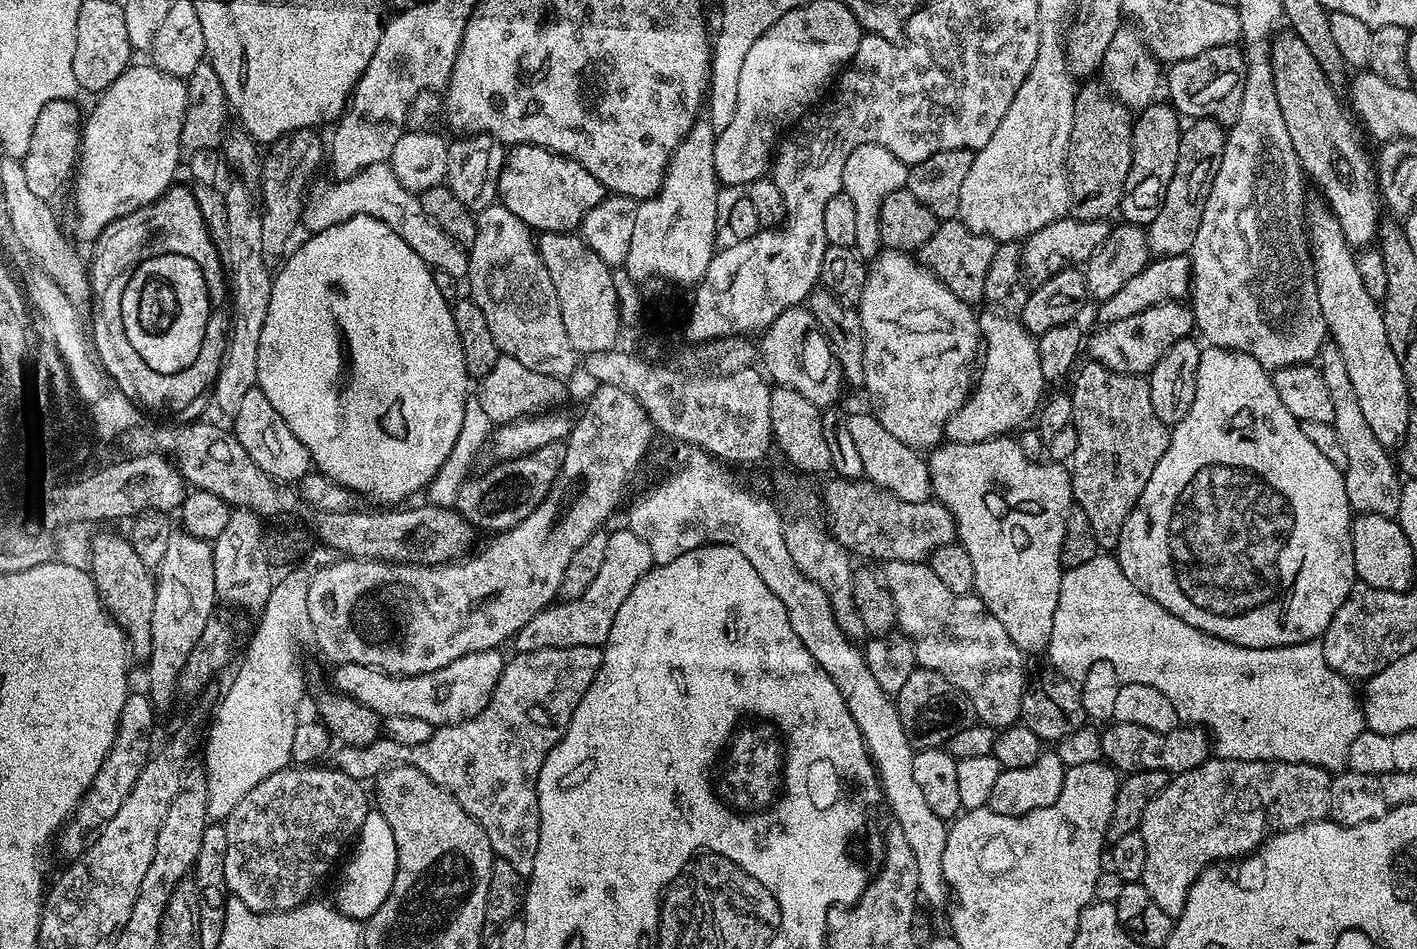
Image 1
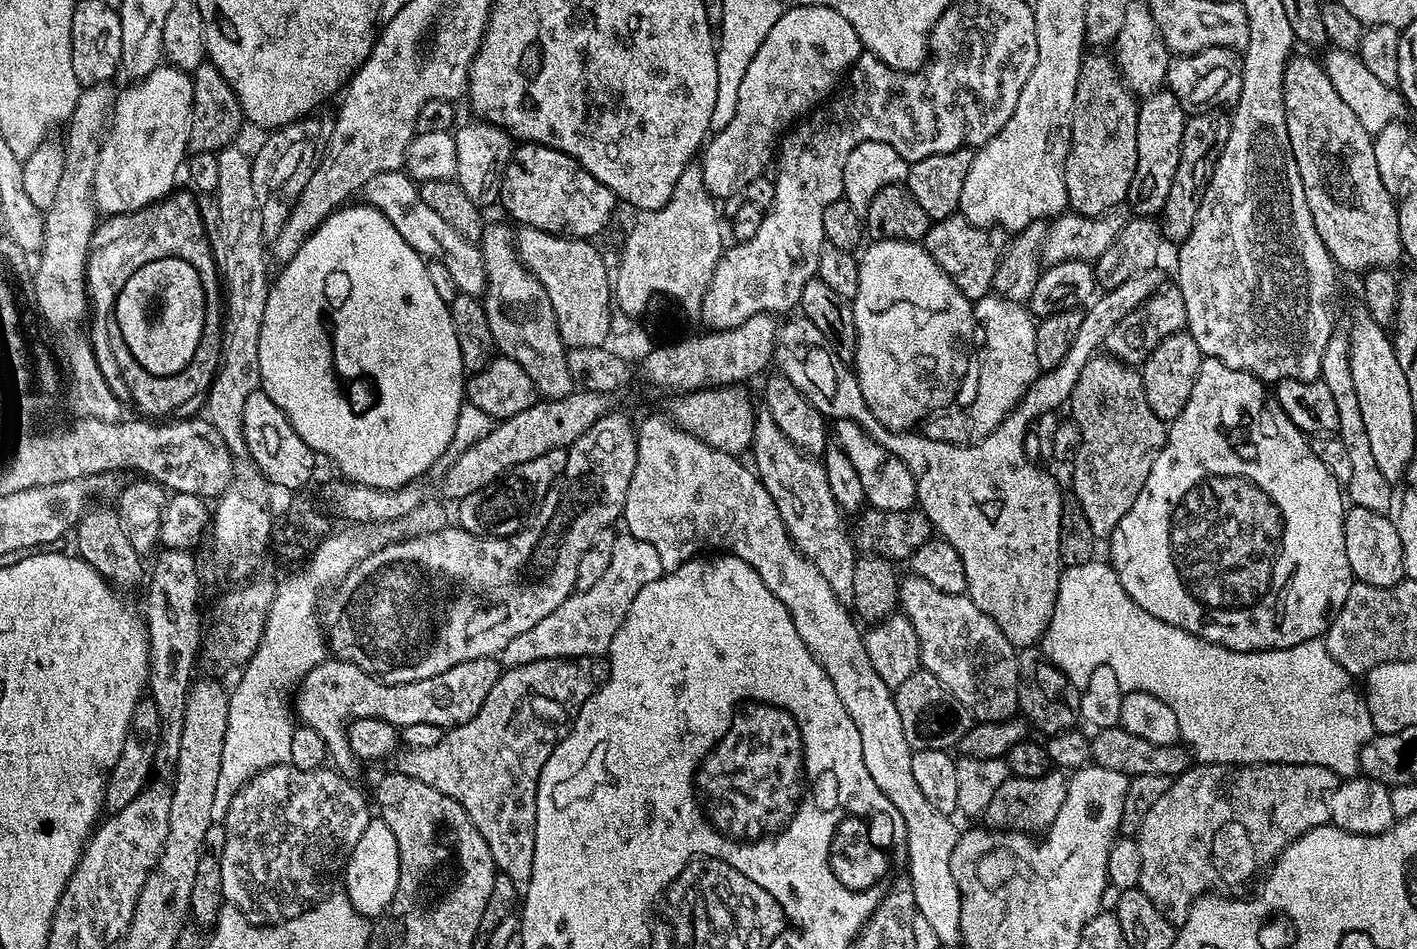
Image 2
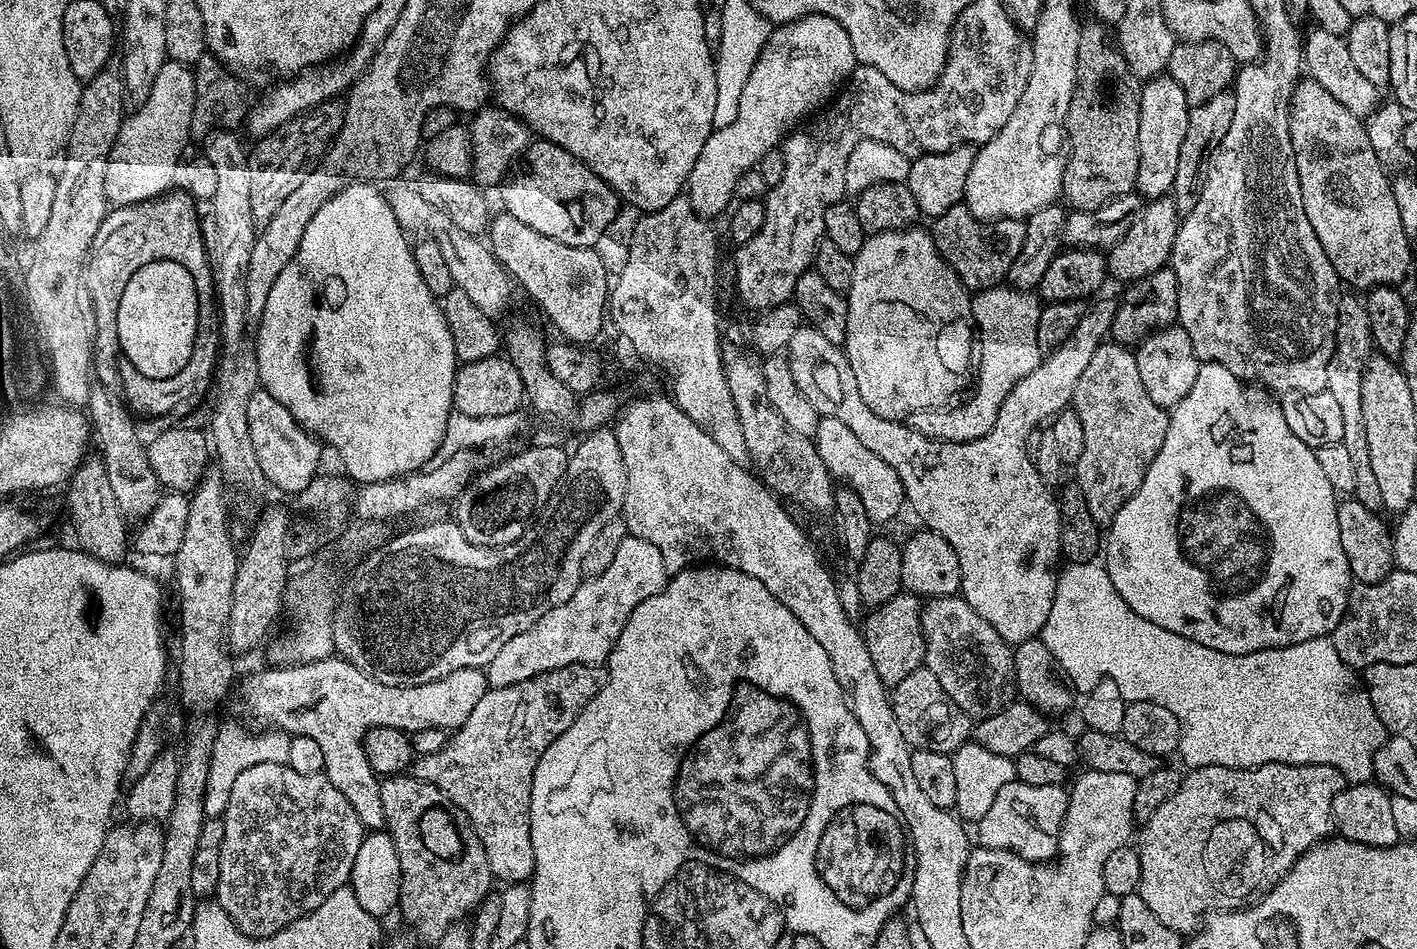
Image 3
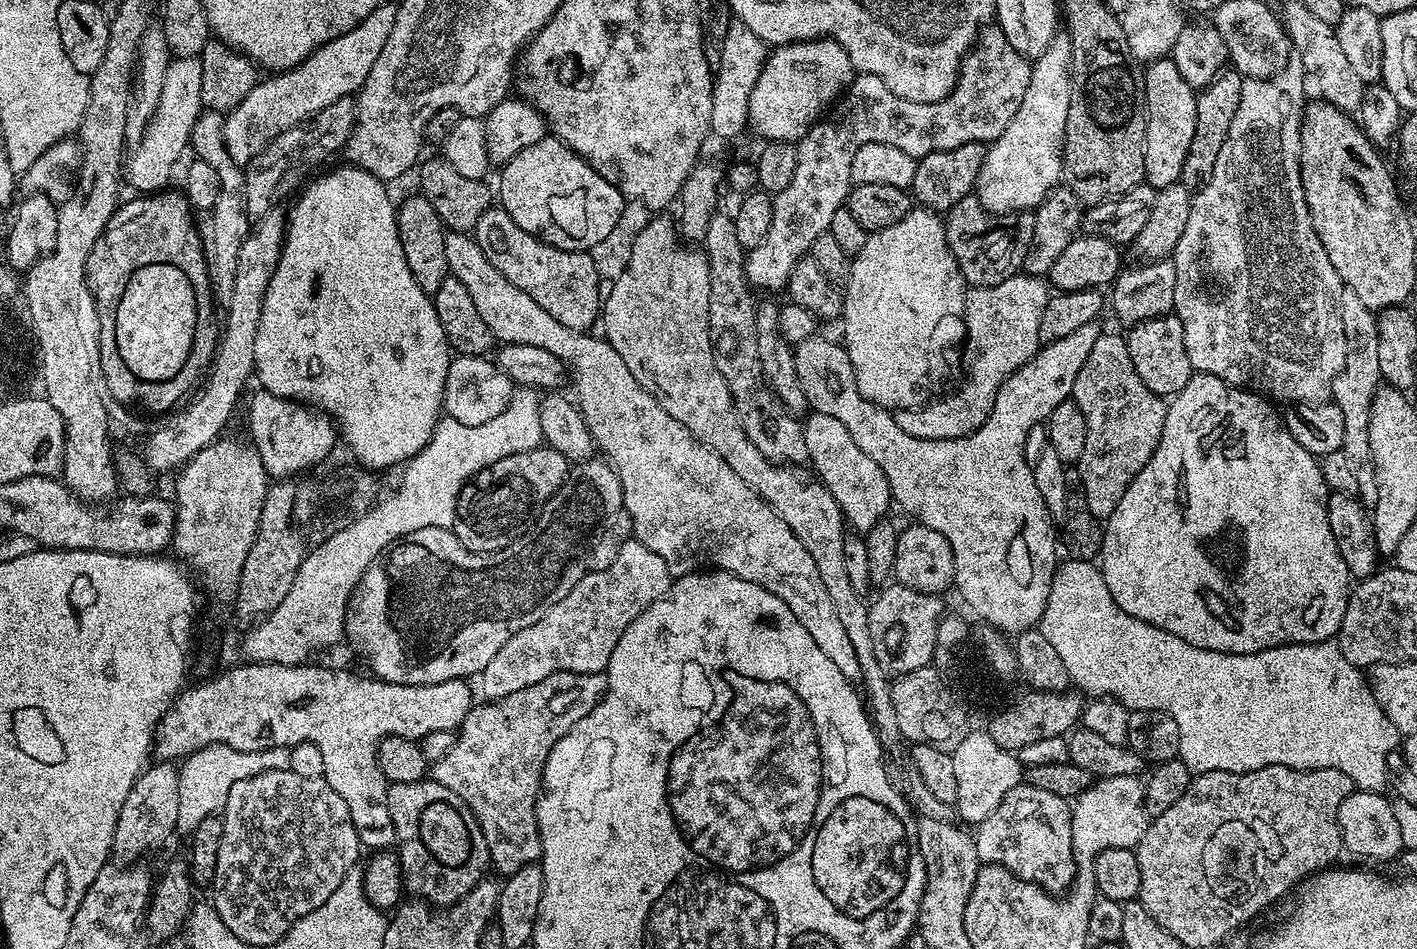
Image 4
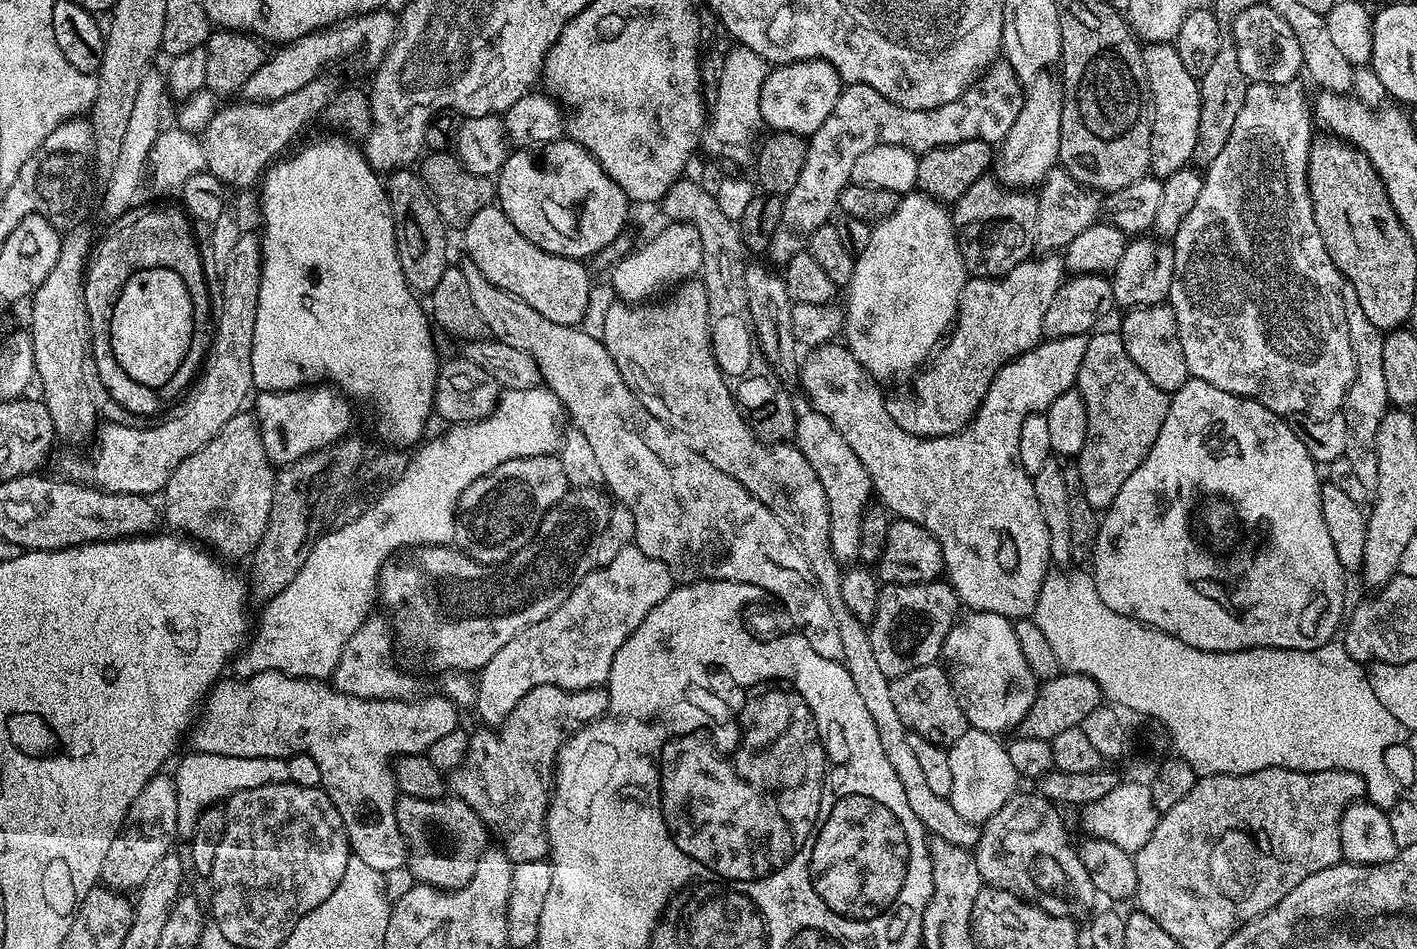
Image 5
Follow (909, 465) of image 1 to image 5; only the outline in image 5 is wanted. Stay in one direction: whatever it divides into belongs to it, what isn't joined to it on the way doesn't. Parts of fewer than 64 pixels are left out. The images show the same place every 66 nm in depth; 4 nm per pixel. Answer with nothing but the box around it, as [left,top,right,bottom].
[794,410,874,562]

